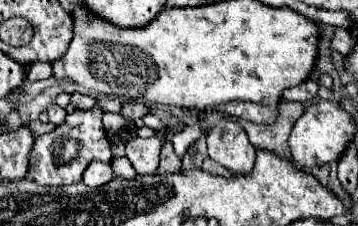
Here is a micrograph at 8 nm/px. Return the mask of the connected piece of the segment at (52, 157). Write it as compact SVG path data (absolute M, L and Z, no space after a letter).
M93 107L89 111L73 111L71 115L65 117L63 125L55 127L55 131L45 133L35 137L35 145L29 153L29 177L39 183L39 185L71 185L71 183L79 183L83 171L87 169L87 165L91 161L111 161L111 149L109 149L109 141L105 135L105 129L101 125L101 115L103 111Z

